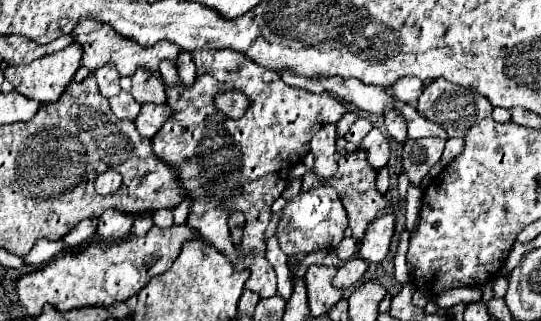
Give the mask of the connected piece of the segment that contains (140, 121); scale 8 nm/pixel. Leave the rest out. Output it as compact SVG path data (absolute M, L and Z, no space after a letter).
M146 103L140 109L140 115L136 117L136 129L142 137L152 139L156 131L164 125L166 119L172 117L172 109L166 105L156 105L156 103Z

